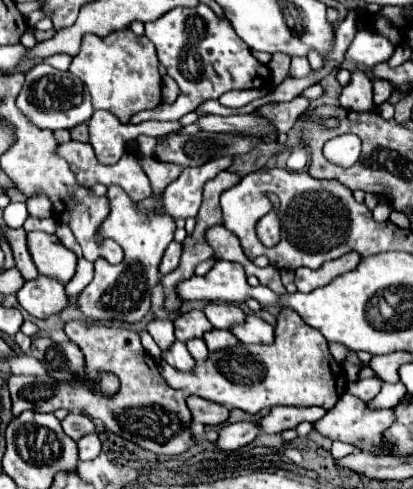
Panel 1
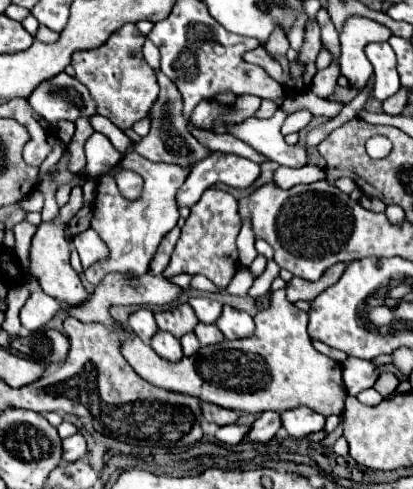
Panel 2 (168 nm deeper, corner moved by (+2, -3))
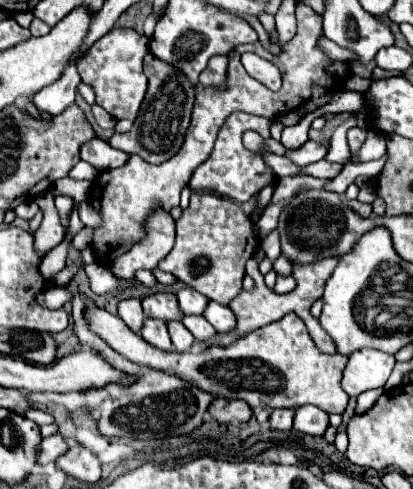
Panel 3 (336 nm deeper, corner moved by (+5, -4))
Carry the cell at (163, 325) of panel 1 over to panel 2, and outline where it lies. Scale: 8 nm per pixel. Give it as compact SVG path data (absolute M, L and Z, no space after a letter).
M140 309L136 313L130 315L128 319L128 325L132 327L132 331L144 339L144 343L150 343L152 335L156 335L160 329L156 327L156 319L154 319L154 313L150 309Z

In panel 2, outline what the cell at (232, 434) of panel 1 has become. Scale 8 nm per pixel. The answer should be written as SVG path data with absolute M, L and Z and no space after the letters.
M264 411L250 427L250 431L244 435L244 443L268 443L276 431L280 429L280 413L276 411Z

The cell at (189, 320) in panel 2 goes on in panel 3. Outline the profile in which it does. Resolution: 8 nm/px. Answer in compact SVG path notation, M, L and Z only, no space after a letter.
M157 292L157 294L151 294L151 296L141 298L141 304L143 304L145 316L149 316L149 318L159 318L163 322L181 320L183 318L181 312L179 312L179 308L177 308L175 294Z

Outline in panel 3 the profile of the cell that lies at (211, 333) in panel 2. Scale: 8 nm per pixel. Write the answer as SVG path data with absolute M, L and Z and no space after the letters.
M185 316L181 322L197 340L209 340L211 336L215 336L213 326L203 316Z

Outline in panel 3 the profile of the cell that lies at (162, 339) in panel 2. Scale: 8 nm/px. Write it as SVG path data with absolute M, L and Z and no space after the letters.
M147 318L147 320L143 322L141 336L143 336L149 344L153 344L153 346L157 346L157 348L161 348L161 350L171 350L171 348L173 348L173 346L171 346L169 332L167 332L167 326L165 326L163 320L149 320L149 318Z

